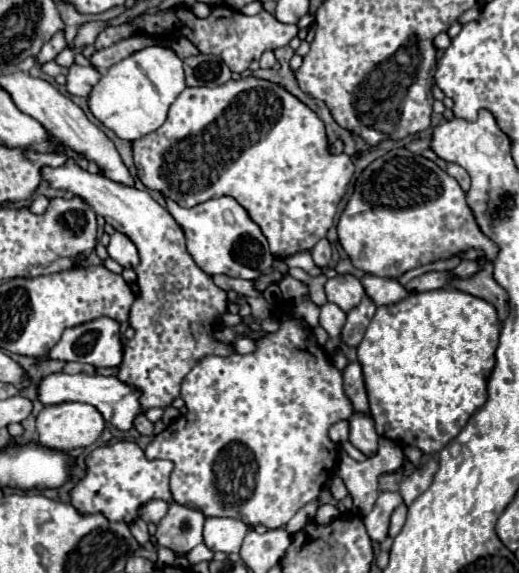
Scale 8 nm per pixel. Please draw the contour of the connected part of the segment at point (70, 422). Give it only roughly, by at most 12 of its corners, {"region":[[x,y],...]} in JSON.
{"region":[[88,403],[48,405],[40,445],[68,453],[92,445],[104,417]]}

